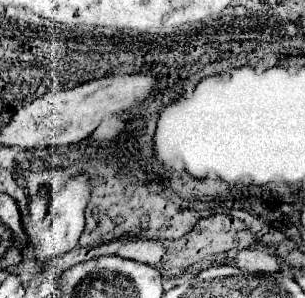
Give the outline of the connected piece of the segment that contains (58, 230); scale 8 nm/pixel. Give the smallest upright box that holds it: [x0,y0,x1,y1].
[37,174,91,262]

